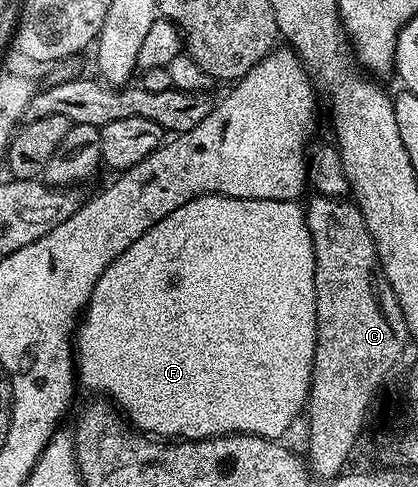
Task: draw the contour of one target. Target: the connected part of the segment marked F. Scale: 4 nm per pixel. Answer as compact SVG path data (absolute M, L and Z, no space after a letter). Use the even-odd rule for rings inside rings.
M209 194L196 196L190 202L178 206L162 222L158 222L138 242L134 242L121 254L111 266L100 276L100 281L94 286L92 296L88 300L88 307L82 313L82 319L78 324L78 331L74 336L74 363L78 373L78 380L84 384L92 394L103 394L105 397L114 398L121 413L130 421L131 427L157 438L179 438L182 440L205 440L211 436L261 436L273 442L279 441L280 436L296 420L296 415L305 411L308 402L308 387L312 385L312 363L316 353L316 295L314 294L314 274L316 263L314 262L314 246L310 238L308 220L304 217L304 208L295 200L239 200L229 196Z

